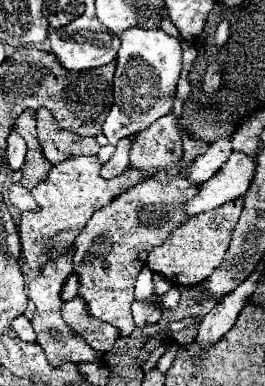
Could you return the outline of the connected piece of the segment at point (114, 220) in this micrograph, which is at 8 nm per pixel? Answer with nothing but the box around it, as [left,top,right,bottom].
[74,123,208,337]

